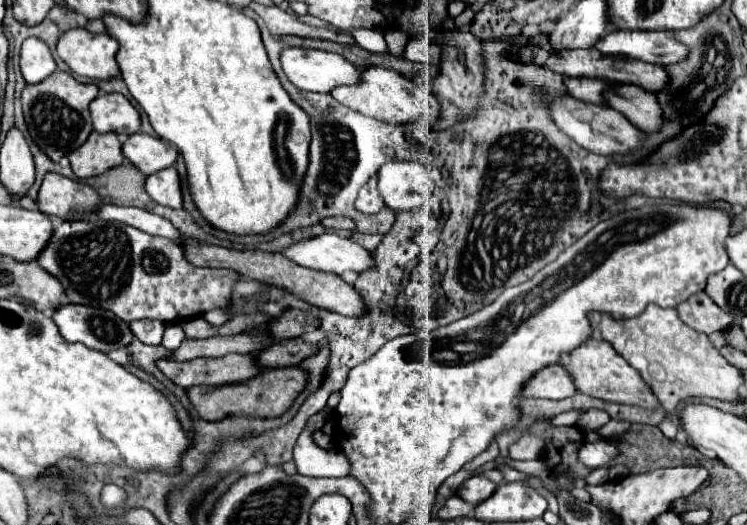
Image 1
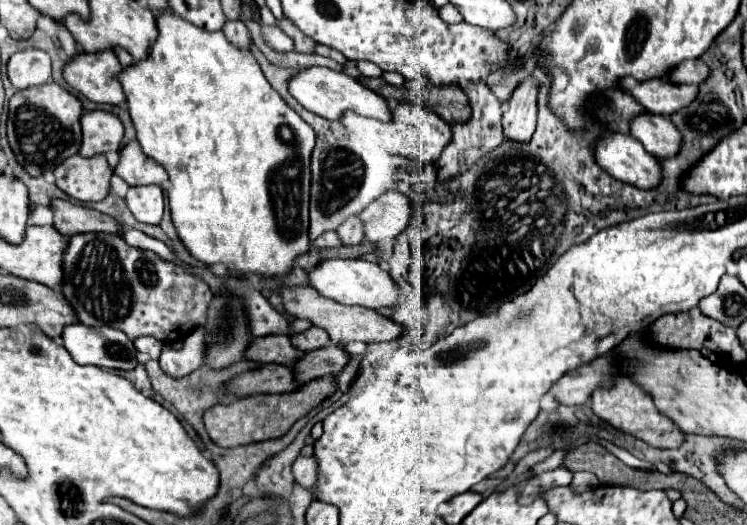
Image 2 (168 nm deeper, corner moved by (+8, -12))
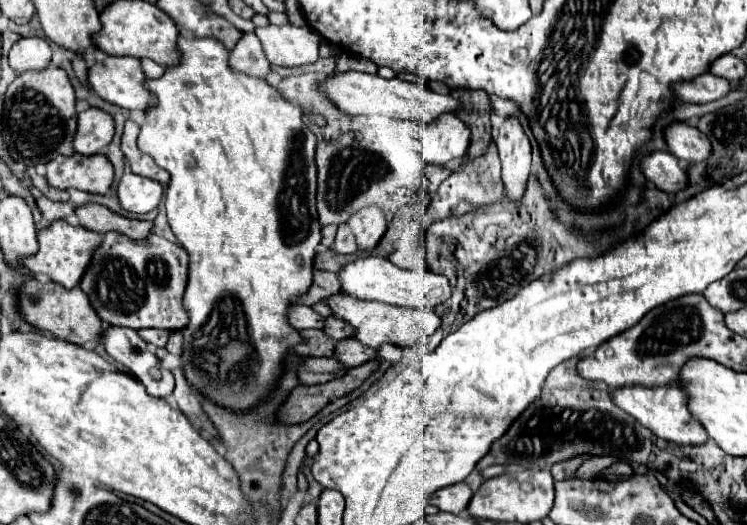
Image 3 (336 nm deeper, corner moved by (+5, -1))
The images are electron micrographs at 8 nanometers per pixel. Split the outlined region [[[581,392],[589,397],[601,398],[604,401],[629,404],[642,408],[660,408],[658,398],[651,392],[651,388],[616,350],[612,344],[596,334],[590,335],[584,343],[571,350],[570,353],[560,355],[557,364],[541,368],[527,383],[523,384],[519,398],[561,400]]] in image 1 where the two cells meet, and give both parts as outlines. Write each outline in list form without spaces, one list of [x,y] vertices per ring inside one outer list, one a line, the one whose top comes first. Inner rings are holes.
[[[596,334],[590,335],[584,343],[571,350],[570,353],[560,355],[557,364],[563,365],[568,371],[575,392],[581,392],[589,397],[601,398],[604,401],[617,402],[619,404],[629,404],[642,408],[660,408],[658,398],[651,392],[651,388],[640,376],[640,373],[632,368],[616,350],[612,344],[603,340],[603,337]]]
[[[553,364],[541,368],[527,383],[523,384],[519,398],[561,400],[572,396],[575,393],[573,384],[567,369],[560,364]]]

